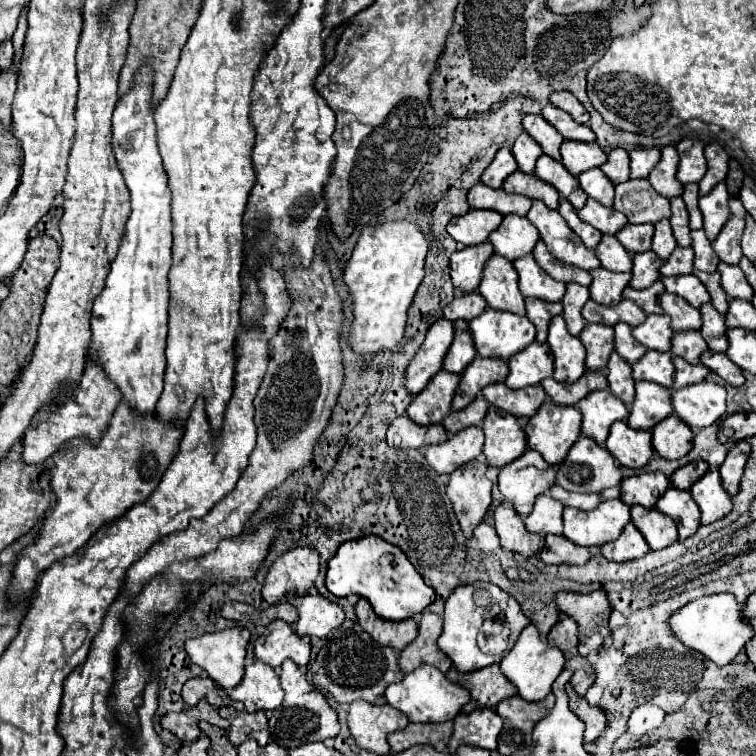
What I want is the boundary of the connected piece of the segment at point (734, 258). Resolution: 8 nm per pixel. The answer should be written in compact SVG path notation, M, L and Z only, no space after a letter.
M730 197L730 219L724 225L724 229L720 231L718 239L712 241L712 249L716 251L716 255L720 257L720 261L736 265L742 257L742 249L740 249L740 237L744 231L744 217L746 217L746 209L740 203L738 197Z

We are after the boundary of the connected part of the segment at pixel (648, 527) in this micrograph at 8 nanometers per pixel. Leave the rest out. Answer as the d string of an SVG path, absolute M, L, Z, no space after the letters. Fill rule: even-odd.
M634 505L632 523L638 527L638 531L642 531L650 549L664 549L674 541L678 541L676 523L668 515L660 513L658 509L646 509L646 507Z

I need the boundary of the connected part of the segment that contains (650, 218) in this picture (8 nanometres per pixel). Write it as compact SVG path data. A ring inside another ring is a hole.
M628 179L616 185L616 211L624 213L630 223L656 223L671 217L670 201L658 195L648 179Z

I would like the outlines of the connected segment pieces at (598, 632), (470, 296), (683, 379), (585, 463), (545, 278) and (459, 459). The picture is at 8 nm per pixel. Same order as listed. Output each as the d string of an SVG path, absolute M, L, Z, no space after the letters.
M604 589L592 593L564 591L556 595L556 605L562 613L576 619L578 637L580 637L578 651L582 657L602 647L604 639L610 635L608 617L612 611Z
M472 291L472 293L464 293L456 297L454 301L450 301L444 307L444 317L450 321L456 321L456 319L472 321L476 315L482 315L484 309L486 309L484 297L478 291Z
M674 357L674 367L676 367L676 375L674 375L674 389L692 385L692 383L700 383L708 377L710 369L704 367L702 363L698 365L690 365L680 357Z
M584 435L572 445L556 473L556 483L560 487L578 493L600 493L602 489L620 485L620 481L622 473L612 453Z
M532 255L516 259L514 269L518 271L520 291L524 297L538 297L544 301L560 301L564 297L566 285L554 281L546 271L542 271Z
M466 427L448 437L440 445L428 445L424 451L426 461L436 473L452 473L460 465L476 459L482 453L484 433L480 427Z

